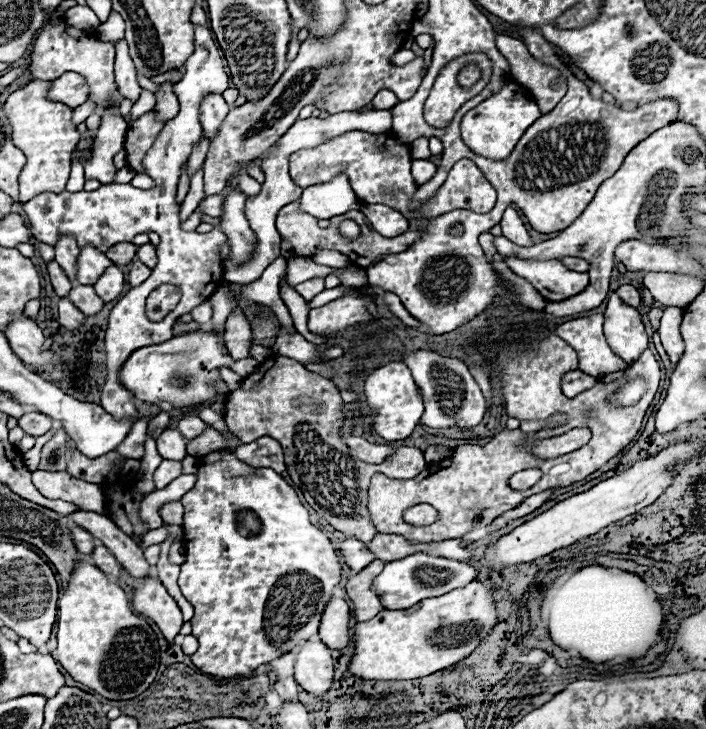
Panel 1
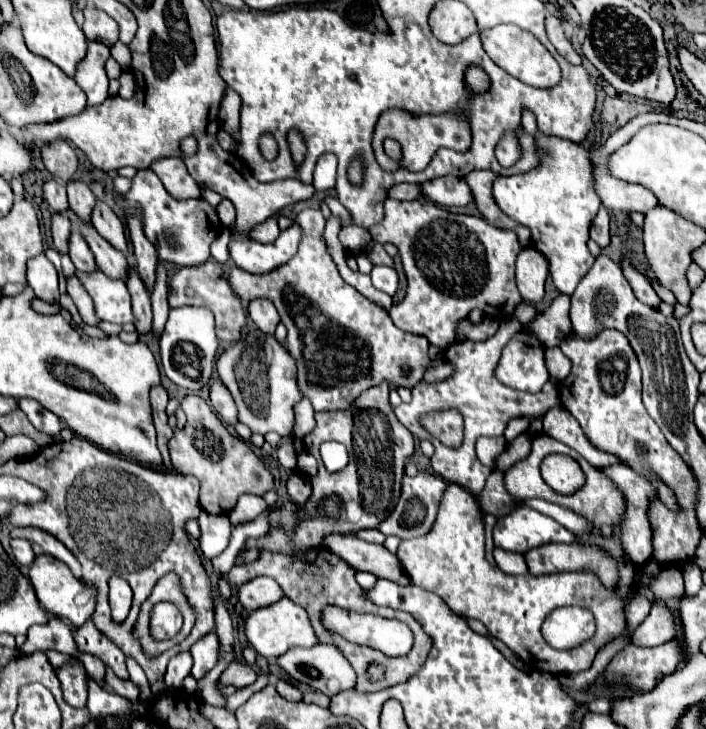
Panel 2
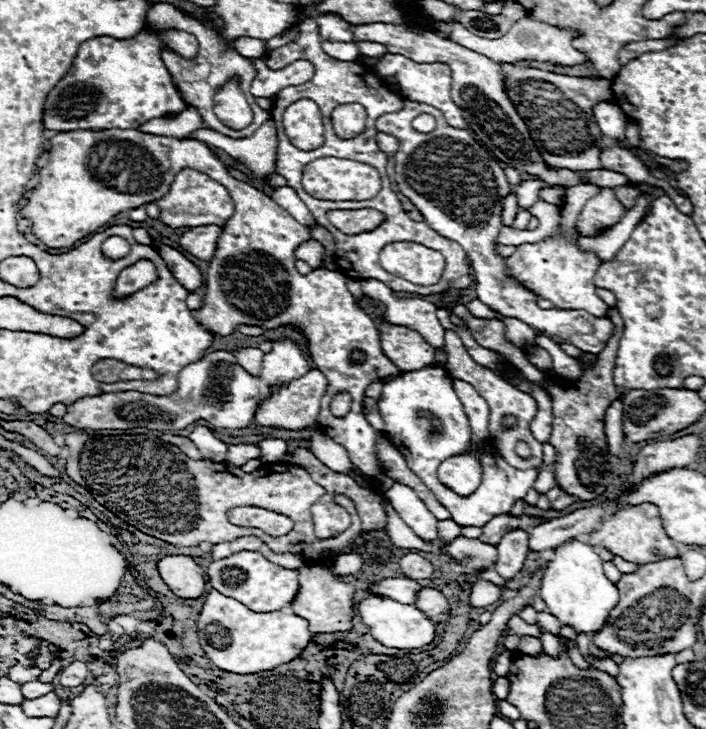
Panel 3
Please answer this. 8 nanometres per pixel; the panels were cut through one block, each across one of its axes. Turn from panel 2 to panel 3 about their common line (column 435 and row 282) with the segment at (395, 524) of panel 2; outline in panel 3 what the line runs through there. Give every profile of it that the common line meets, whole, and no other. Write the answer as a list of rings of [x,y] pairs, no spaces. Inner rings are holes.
[[[406,100],[402,110],[378,116],[376,130],[392,134],[400,140],[394,176],[398,190],[406,198],[410,198],[410,202],[422,212],[430,228],[434,228],[440,236],[446,236],[448,240],[454,240],[462,246],[472,266],[474,292],[480,302],[500,312],[502,316],[518,318],[536,330],[572,342],[576,348],[584,352],[602,352],[606,340],[612,334],[612,322],[608,318],[594,318],[584,310],[542,310],[536,304],[538,296],[506,274],[504,258],[496,252],[496,238],[502,228],[502,200],[512,192],[512,188],[498,160],[494,160],[474,140],[474,134],[470,130],[452,128],[444,122],[442,112],[438,112],[434,106],[410,100]],[[424,112],[436,118],[436,128],[430,134],[416,132],[410,126],[412,118]]]

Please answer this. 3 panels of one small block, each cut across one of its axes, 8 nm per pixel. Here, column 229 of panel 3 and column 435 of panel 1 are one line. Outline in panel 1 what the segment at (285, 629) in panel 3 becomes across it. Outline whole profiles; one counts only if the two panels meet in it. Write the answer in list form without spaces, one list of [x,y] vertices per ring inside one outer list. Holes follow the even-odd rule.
[[[474,580],[464,588],[454,588],[442,596],[426,598],[406,610],[382,610],[368,622],[356,622],[352,634],[354,652],[350,656],[348,672],[362,680],[414,680],[438,670],[446,670],[454,666],[462,658],[466,658],[480,640],[498,624],[498,616],[492,602],[492,586],[484,586]]]

